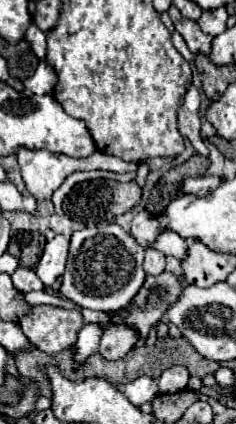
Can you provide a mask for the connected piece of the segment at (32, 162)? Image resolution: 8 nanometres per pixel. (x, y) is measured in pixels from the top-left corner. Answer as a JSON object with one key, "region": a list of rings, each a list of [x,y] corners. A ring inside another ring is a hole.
{"region":[[[20,149],[16,153],[18,157],[18,165],[20,165],[20,173],[24,179],[24,185],[28,189],[30,195],[34,195],[36,199],[50,199],[52,193],[64,183],[64,179],[76,171],[92,171],[92,169],[100,169],[100,171],[114,171],[114,173],[128,173],[128,171],[136,171],[136,163],[126,163],[118,157],[106,155],[96,151],[90,157],[84,159],[74,159],[68,155],[60,155],[60,153],[52,153],[48,149],[40,149],[40,151],[30,151],[30,149]]]}

